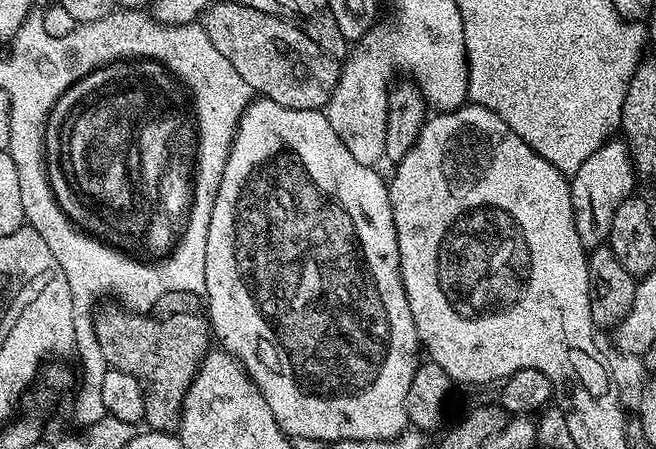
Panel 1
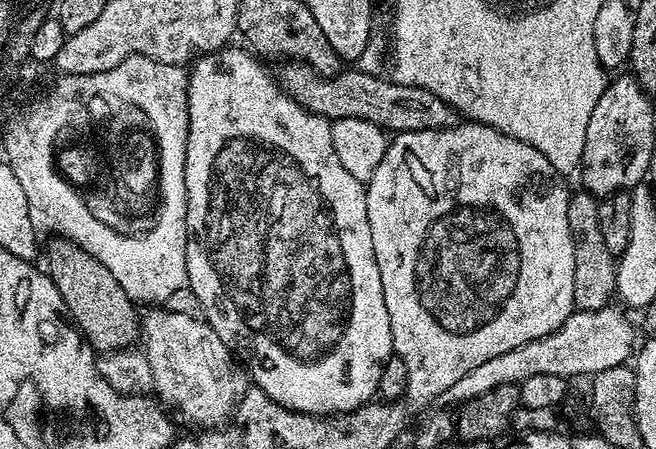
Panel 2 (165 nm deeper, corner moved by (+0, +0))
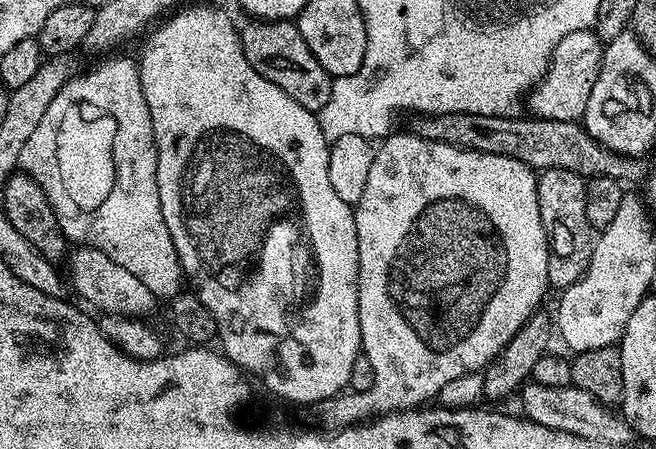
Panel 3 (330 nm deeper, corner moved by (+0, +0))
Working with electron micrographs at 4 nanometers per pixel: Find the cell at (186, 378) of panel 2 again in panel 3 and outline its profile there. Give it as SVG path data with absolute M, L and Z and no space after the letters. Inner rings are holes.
M76 246L71 249L67 257L67 275L70 277L70 284L76 287L76 292L85 300L85 305L93 304L97 308L97 313L105 316L134 316L137 318L147 317L148 311L152 308L154 297L152 291L146 286L142 286L142 281L134 278L130 270L123 266L118 266L114 258L106 258L102 250L87 246Z

